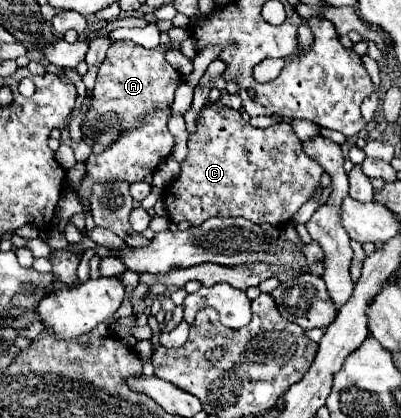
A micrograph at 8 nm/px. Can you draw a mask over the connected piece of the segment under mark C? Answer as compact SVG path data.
M211 103L201 111L197 131L189 135L187 157L181 161L181 173L163 189L163 201L173 223L187 219L191 225L201 225L211 217L245 217L253 223L271 223L277 227L285 225L311 197L319 185L321 173L323 167L319 167L317 161L303 151L303 143L289 123L255 129L241 117L239 111L221 103Z

